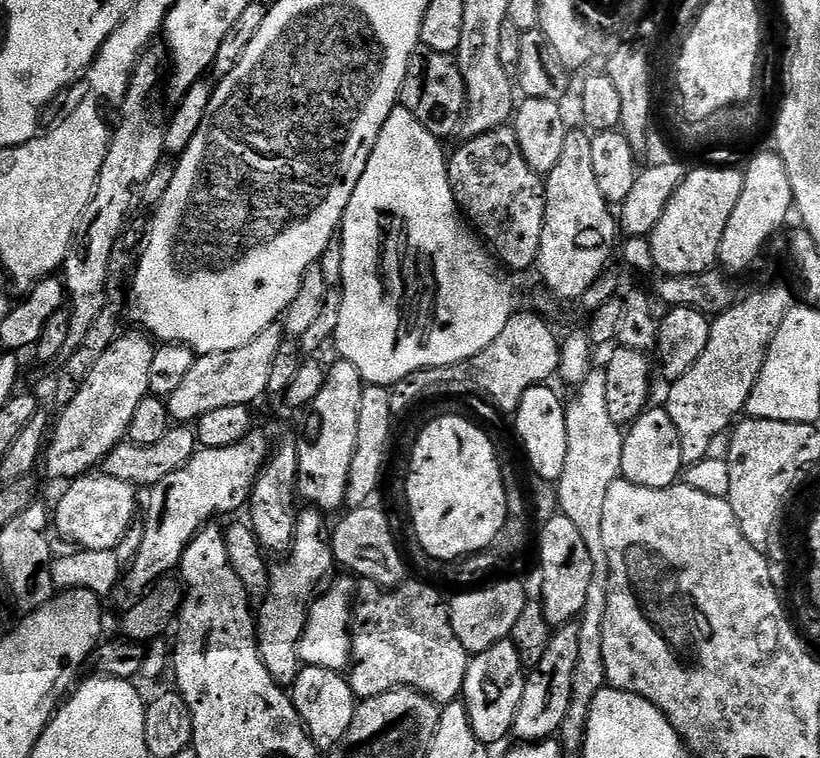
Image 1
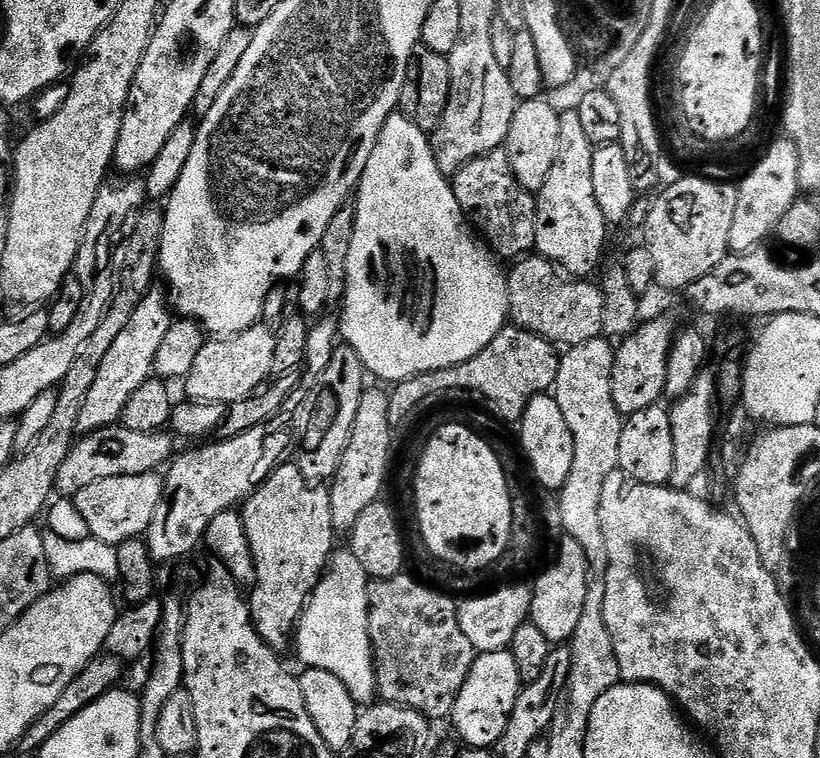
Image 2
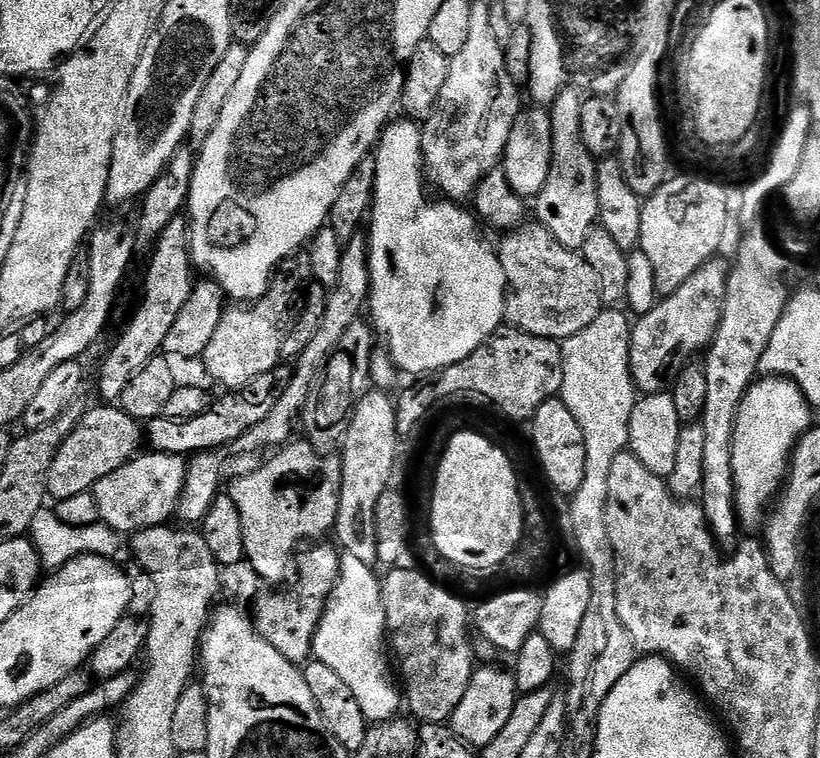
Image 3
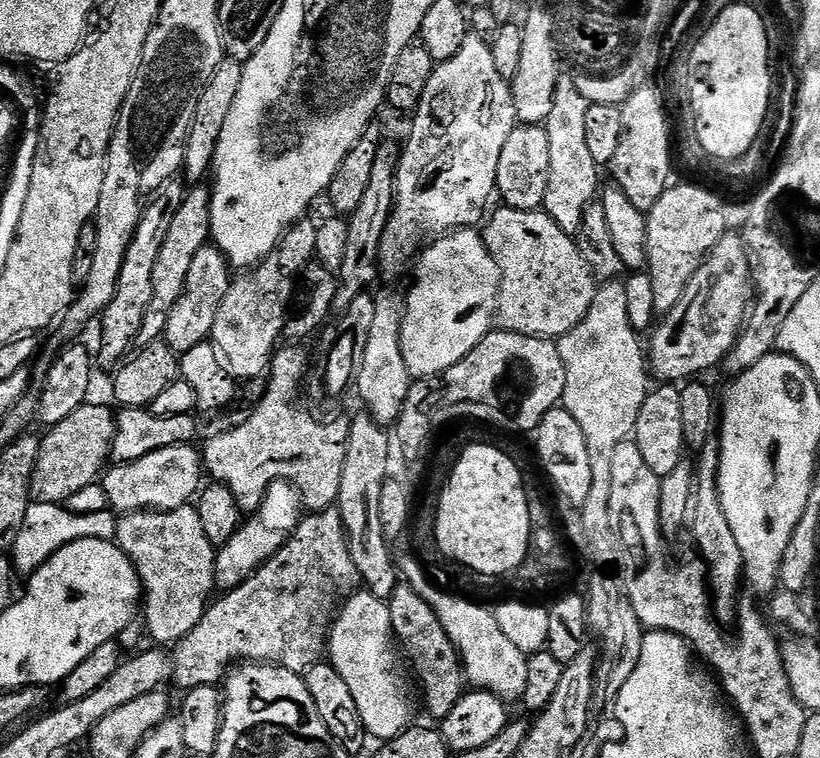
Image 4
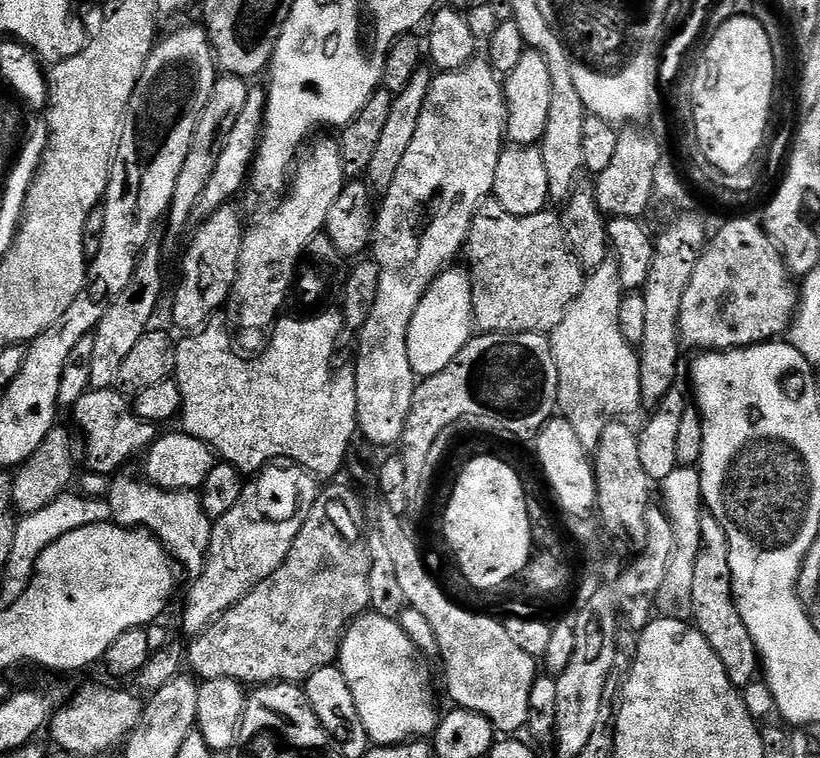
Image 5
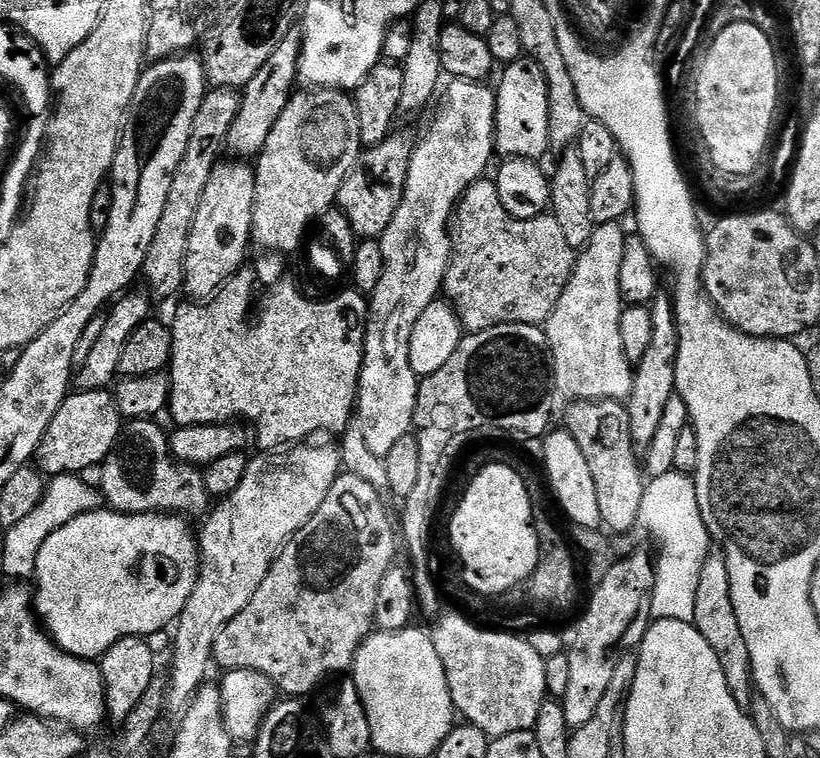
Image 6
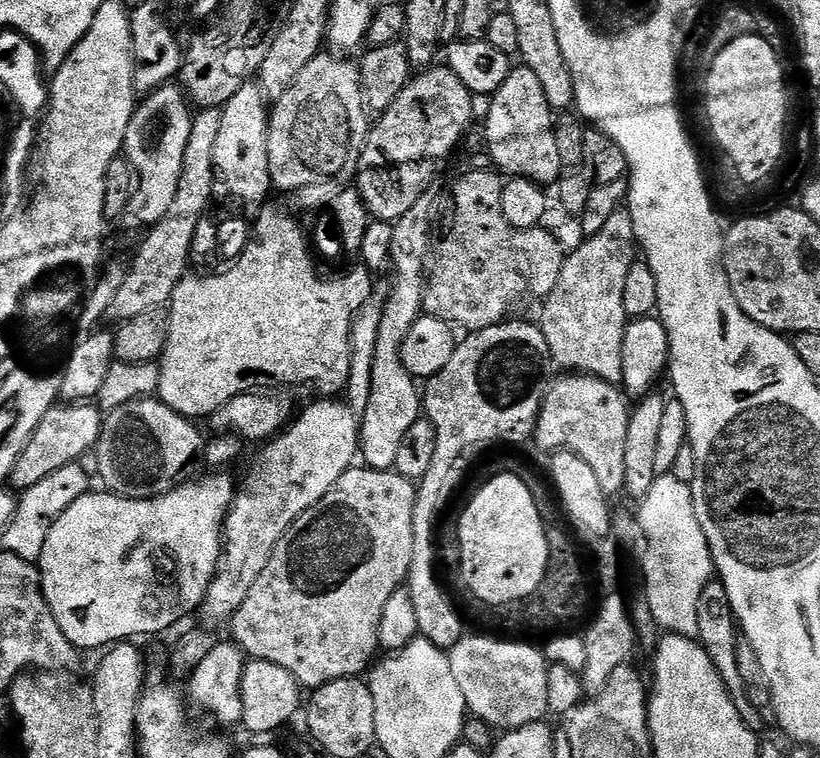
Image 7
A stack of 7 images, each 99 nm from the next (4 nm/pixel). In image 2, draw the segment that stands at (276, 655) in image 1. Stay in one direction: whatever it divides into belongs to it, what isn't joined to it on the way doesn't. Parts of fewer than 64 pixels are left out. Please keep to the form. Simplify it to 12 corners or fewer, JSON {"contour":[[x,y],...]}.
{"contour":[[295,463],[243,501],[252,621],[284,654],[338,533]]}

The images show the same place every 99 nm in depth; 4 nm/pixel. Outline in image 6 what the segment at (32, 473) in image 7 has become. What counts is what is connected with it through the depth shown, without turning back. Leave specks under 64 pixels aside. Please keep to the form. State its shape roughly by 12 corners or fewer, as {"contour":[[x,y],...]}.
{"contour":[[73,391],[34,457],[48,478],[99,469],[120,441],[111,391]]}

